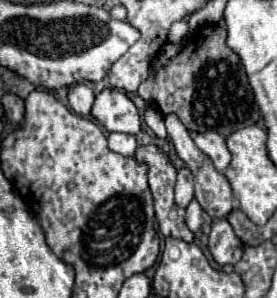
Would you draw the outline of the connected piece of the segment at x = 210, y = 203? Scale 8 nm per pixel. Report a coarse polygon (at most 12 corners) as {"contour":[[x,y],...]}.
{"contour":[[175,115],[165,127],[213,219],[231,211],[231,185]]}

